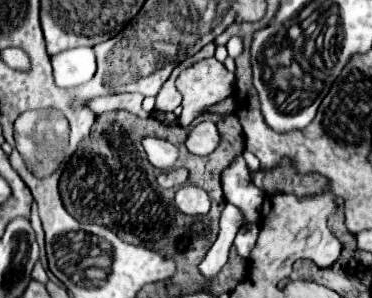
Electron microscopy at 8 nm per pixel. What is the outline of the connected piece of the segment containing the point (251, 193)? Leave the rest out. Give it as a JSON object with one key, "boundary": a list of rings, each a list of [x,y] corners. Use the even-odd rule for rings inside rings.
{"boundary":[[[237,156],[229,164],[229,168],[223,170],[221,184],[223,184],[223,192],[225,192],[227,202],[235,204],[237,208],[243,208],[249,224],[260,220],[260,206],[264,201],[265,194],[251,182],[251,172],[249,172],[243,156]]]}

